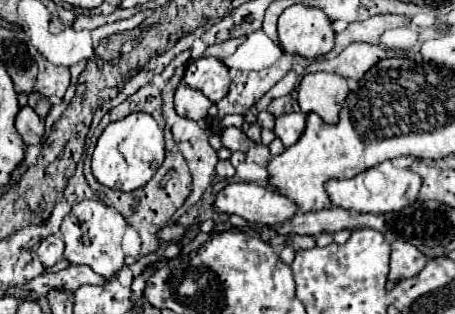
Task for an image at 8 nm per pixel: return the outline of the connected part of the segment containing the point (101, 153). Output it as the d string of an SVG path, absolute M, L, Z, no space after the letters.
M130 113L128 117L110 123L98 137L94 155L92 155L92 173L94 177L118 191L134 191L146 185L158 167L164 161L164 135L158 123L148 113Z

